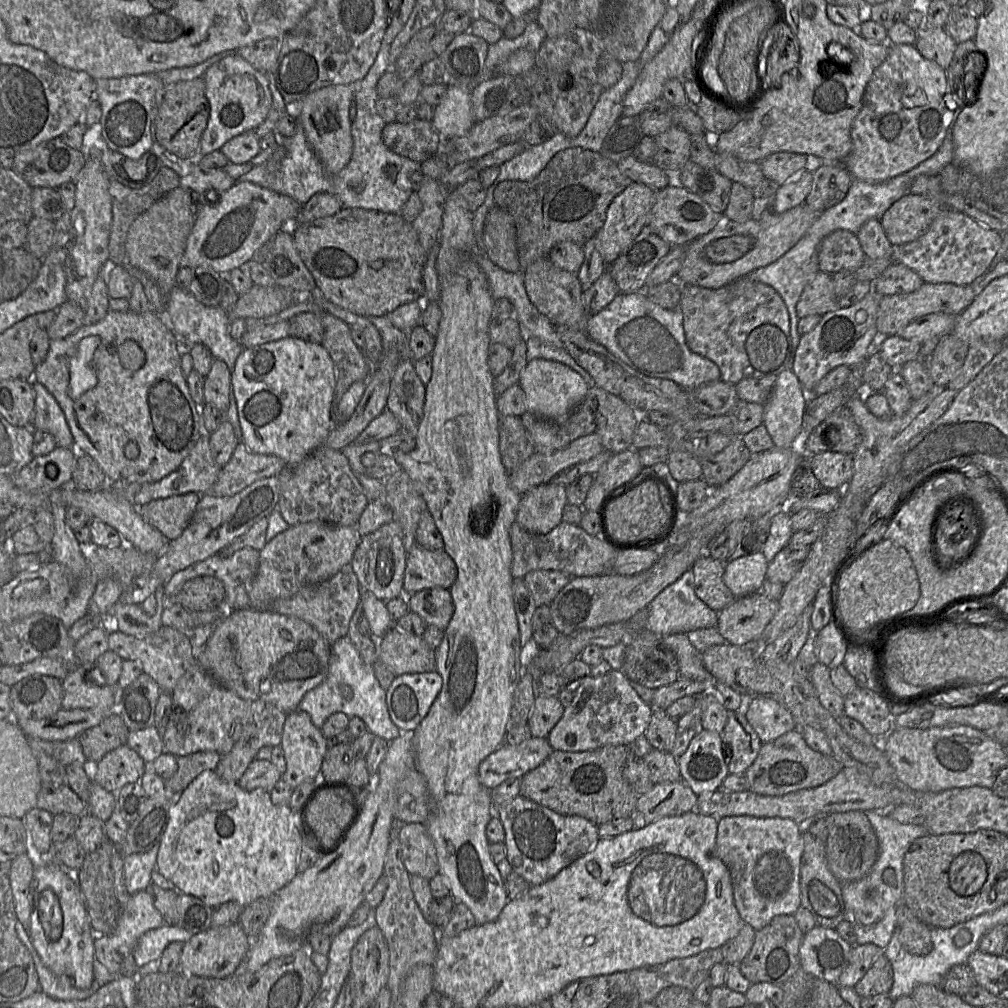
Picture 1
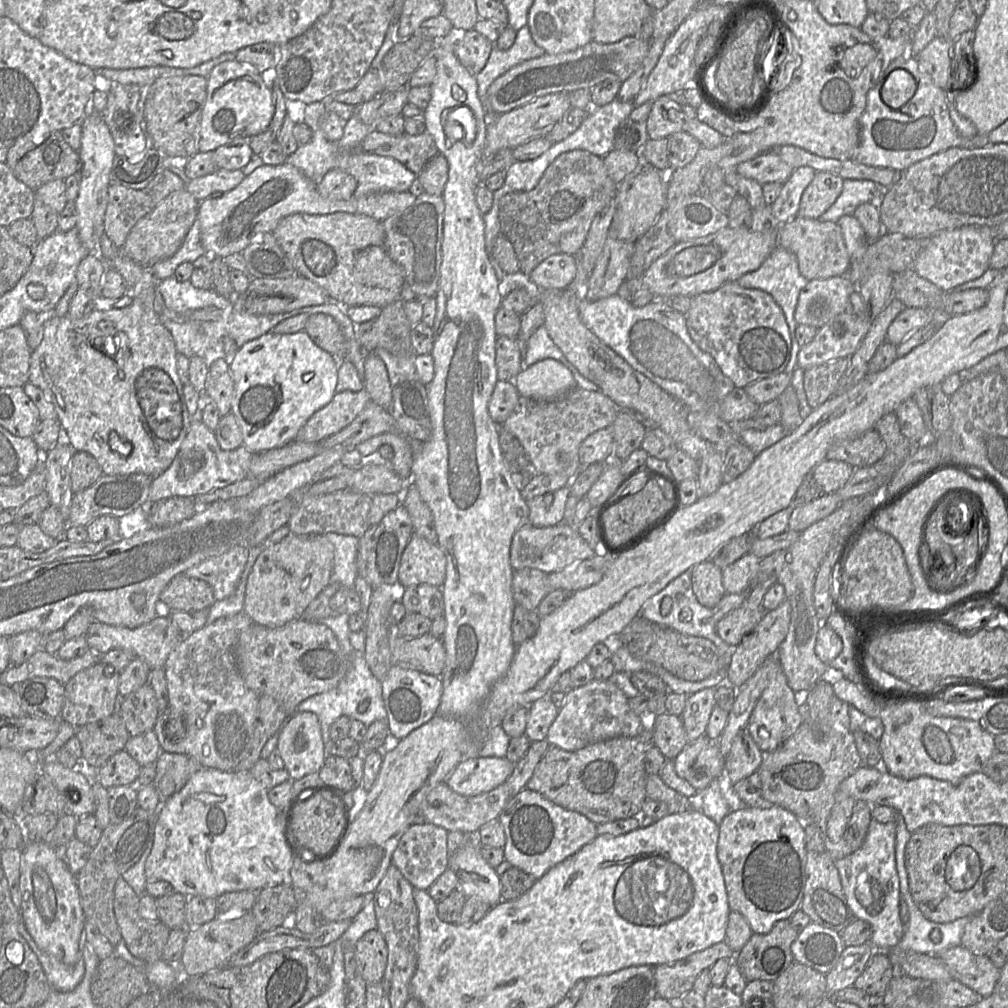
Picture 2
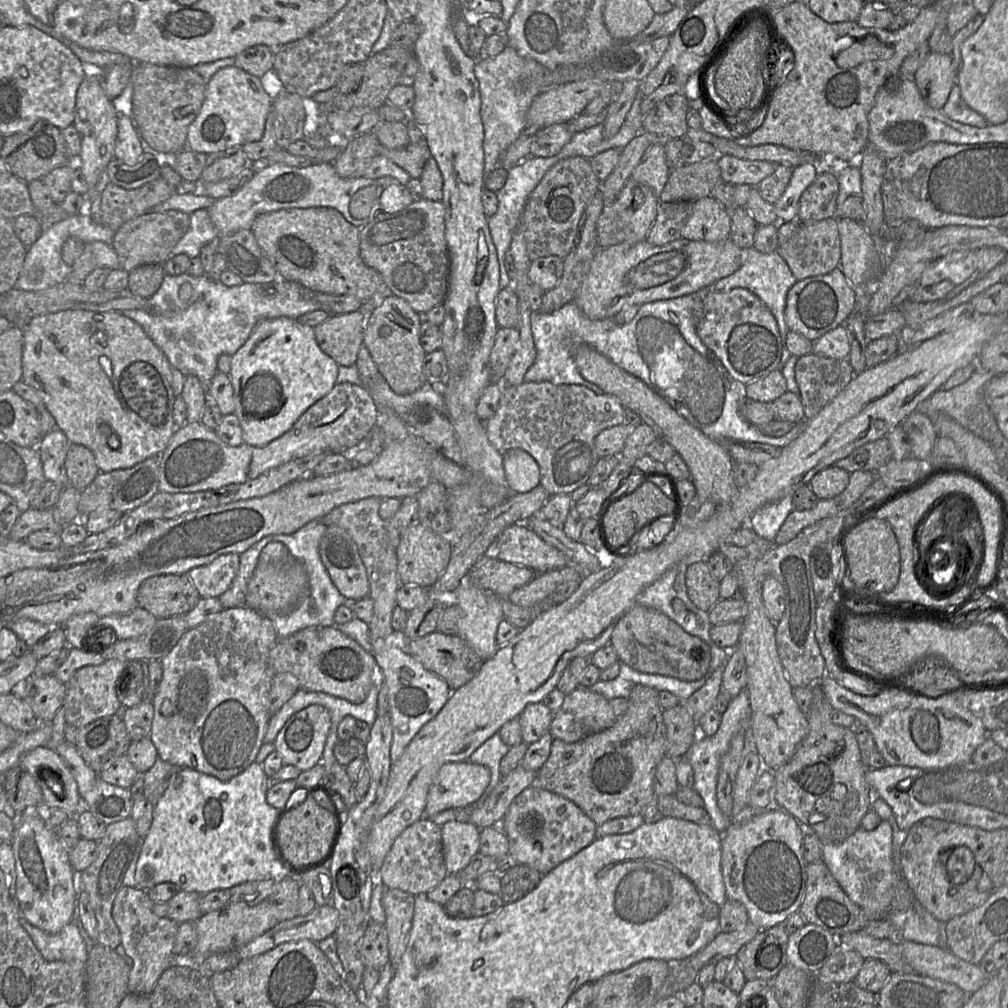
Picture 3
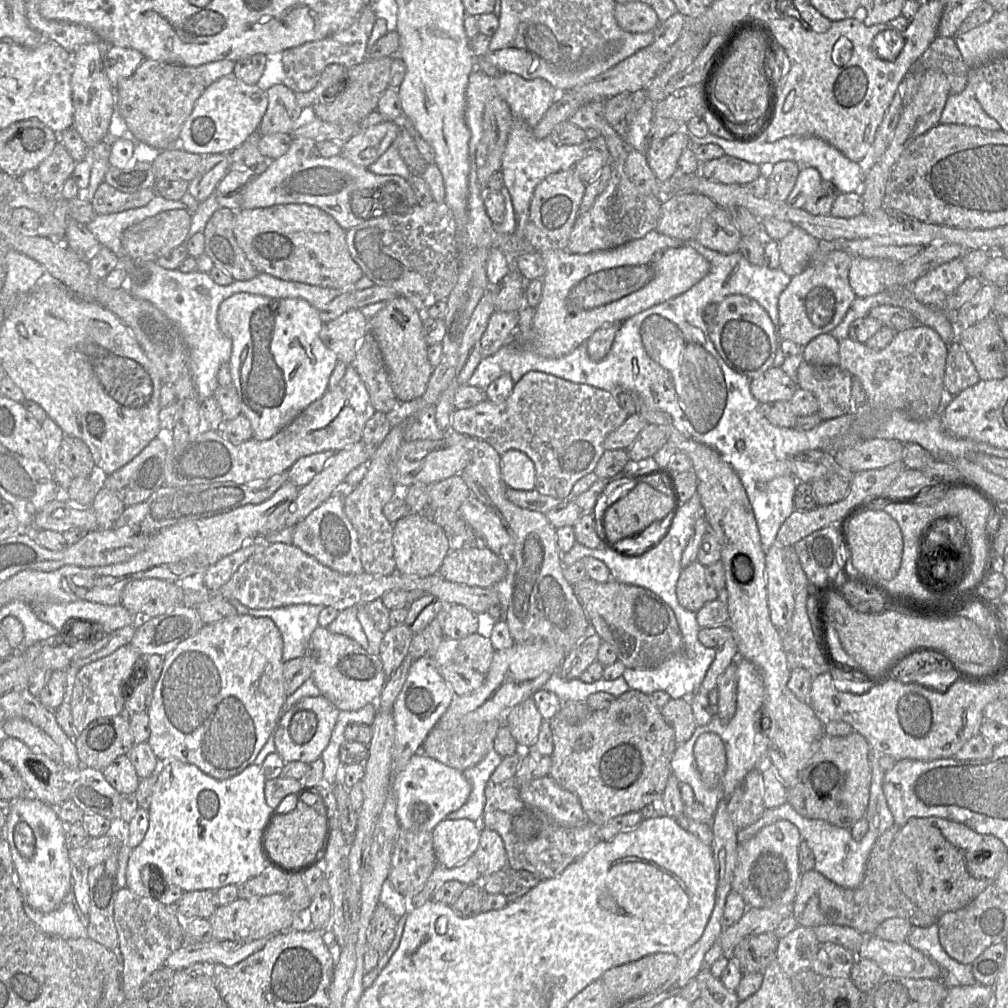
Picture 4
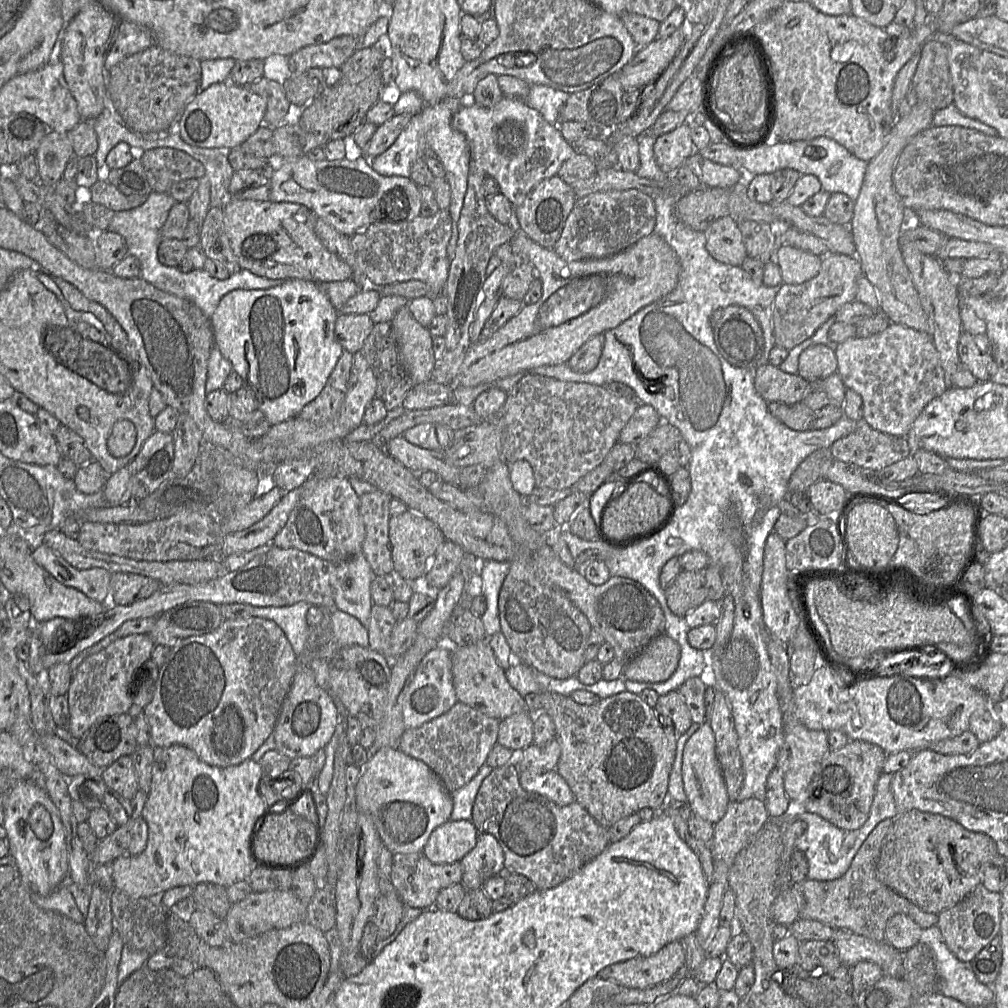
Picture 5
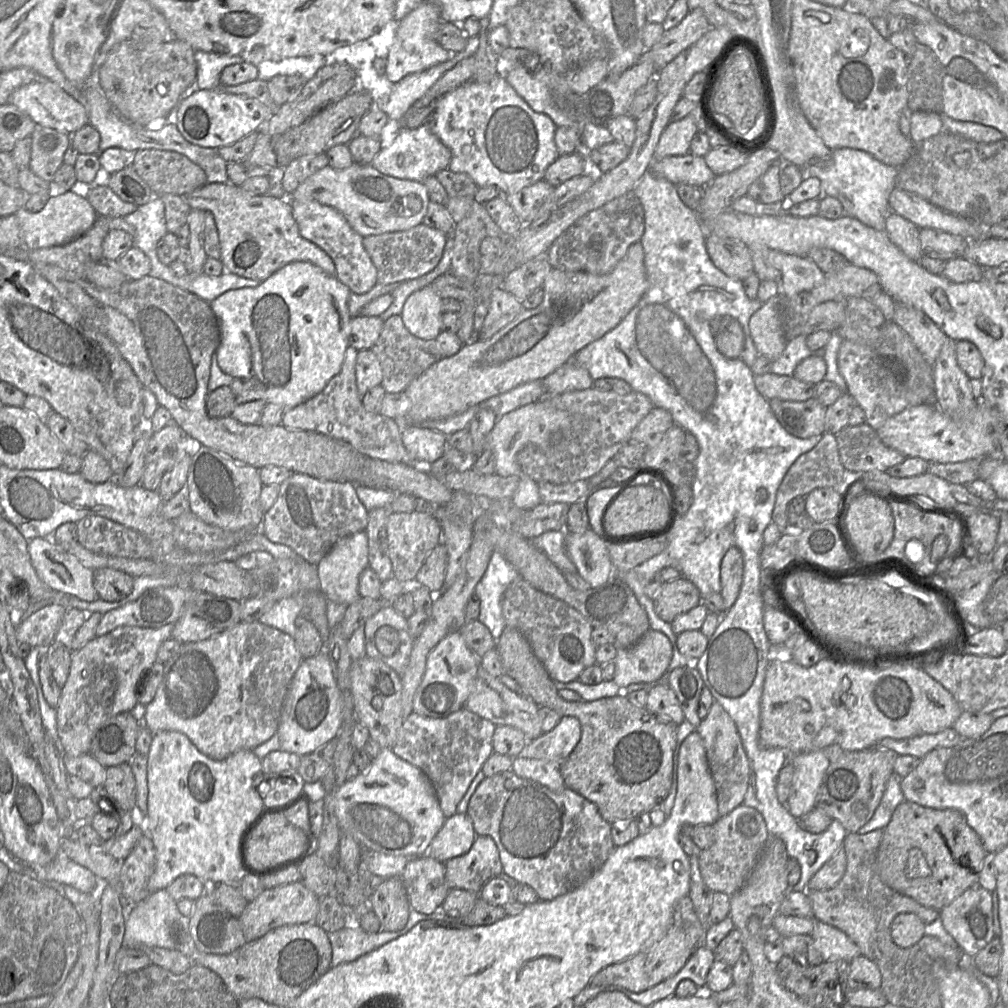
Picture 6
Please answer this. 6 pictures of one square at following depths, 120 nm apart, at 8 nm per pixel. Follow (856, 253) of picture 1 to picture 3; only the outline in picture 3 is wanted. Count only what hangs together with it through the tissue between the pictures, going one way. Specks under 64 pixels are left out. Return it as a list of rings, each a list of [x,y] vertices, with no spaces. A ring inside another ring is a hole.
[[[837,218],[801,223],[787,241],[779,244],[777,251],[797,281],[830,273],[840,266],[841,260],[841,239]]]

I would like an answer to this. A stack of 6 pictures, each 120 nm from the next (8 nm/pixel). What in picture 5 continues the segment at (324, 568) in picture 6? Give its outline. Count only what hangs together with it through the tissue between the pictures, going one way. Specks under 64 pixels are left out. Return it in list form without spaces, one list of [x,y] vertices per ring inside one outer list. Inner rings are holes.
[[[362,552],[336,565],[335,608],[354,616],[368,629],[374,605],[370,585],[376,575]]]

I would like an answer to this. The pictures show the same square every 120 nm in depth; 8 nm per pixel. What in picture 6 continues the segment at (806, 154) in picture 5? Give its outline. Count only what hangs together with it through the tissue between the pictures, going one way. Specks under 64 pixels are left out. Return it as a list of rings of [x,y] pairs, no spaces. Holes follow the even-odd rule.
[[[853,148],[832,150],[831,158],[825,165],[811,165],[801,168],[805,177],[815,177],[821,182],[822,195],[838,199],[844,209],[845,216],[853,217],[863,224],[879,231],[886,229],[886,217],[890,212],[888,197],[897,186],[898,168],[886,165],[865,151]]]

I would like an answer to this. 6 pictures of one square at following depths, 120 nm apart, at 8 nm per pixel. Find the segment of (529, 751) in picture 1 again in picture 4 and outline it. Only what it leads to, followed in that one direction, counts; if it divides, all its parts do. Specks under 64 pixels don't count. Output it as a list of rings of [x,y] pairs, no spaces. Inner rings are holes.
[[[418,752],[410,758],[402,771],[395,774],[392,789],[396,795],[396,815],[400,828],[408,831],[433,831],[448,814],[465,804],[471,785],[462,771]]]

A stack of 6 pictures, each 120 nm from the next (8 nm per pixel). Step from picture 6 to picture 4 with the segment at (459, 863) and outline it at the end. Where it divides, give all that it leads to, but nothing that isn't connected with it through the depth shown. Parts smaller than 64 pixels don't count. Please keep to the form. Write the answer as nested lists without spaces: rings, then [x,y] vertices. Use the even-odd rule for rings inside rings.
[[[481,827],[478,848],[471,858],[482,878],[502,873],[507,868],[507,855],[500,835]]]

